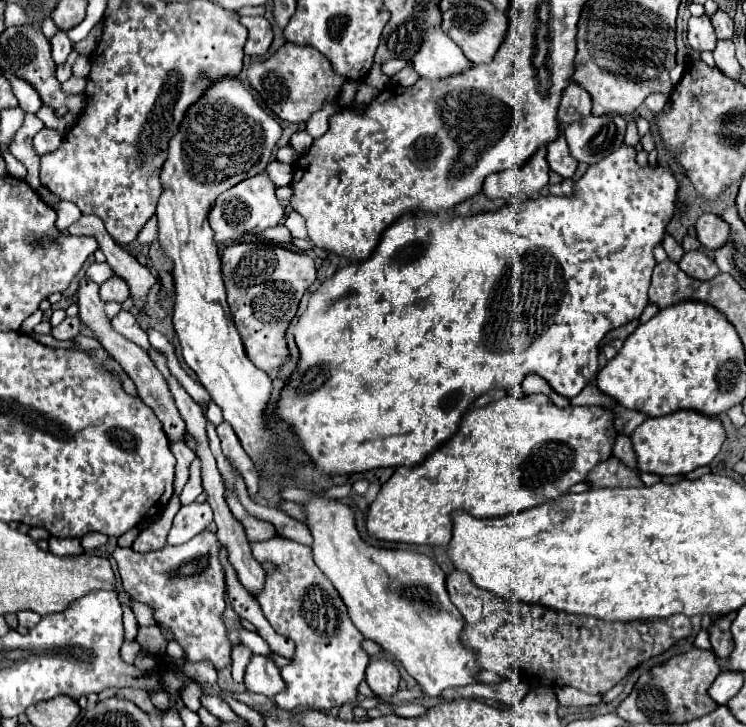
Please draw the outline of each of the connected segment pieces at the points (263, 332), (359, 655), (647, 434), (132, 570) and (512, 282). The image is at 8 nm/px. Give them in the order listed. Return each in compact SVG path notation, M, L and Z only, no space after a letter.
M272 242L232 244L222 252L222 276L230 314L240 332L246 356L256 368L268 372L286 362L284 332L298 310L304 290L316 280L316 266L308 254L298 254Z
M282 536L252 542L250 546L258 562L270 558L270 562L278 566L274 574L266 576L264 590L256 600L272 628L296 644L292 664L280 670L286 690L276 694L278 704L284 704L284 710L292 710L298 704L310 704L316 710L332 710L346 702L354 702L358 696L356 688L364 680L364 670L368 666L368 654L360 646L364 638L350 622L348 610L330 580L326 580L314 564L312 550Z
M684 410L658 418L646 418L632 434L632 450L636 454L636 466L640 472L652 472L658 476L686 474L694 468L710 464L724 442L724 426L718 418L706 418L698 412Z
M204 530L190 542L178 546L164 546L154 552L134 552L132 548L116 548L114 560L118 564L122 586L132 600L150 604L158 626L172 630L174 640L186 650L186 660L212 660L220 670L230 664L232 642L222 620L226 608L224 586L226 574L220 564L222 544L214 532Z
M622 144L618 150L602 158L588 168L588 172L576 182L574 194L570 198L558 198L544 194L534 202L518 202L504 206L496 212L474 214L466 218L440 218L432 214L406 214L398 218L384 234L368 260L352 262L340 268L332 278L326 278L316 292L310 294L306 312L300 316L294 328L294 340L300 350L300 360L294 372L284 384L274 416L282 420L292 434L298 438L300 448L310 456L320 474L356 474L376 468L396 468L396 466L416 466L430 456L438 446L442 446L450 436L456 434L464 412L472 402L492 388L514 388L524 382L528 374L544 378L550 388L564 398L574 398L582 392L590 378L600 370L598 364L598 344L614 328L628 324L644 312L648 304L650 276L656 266L654 246L658 246L666 234L666 226L676 210L678 180L672 170L656 166L638 166L634 146Z

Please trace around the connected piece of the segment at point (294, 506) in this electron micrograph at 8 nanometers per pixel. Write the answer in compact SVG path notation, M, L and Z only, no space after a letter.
M282 502L280 508L282 508L288 516L292 516L292 518L296 518L296 520L300 520L300 522L306 522L306 512L304 512L302 504L298 504L298 502Z

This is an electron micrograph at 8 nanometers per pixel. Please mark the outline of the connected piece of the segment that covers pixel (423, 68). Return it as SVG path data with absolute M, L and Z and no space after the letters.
M438 24L424 34L422 46L412 58L412 66L422 78L438 80L466 70L466 66L470 66L470 60L464 58L456 42L448 38L448 34L444 34Z

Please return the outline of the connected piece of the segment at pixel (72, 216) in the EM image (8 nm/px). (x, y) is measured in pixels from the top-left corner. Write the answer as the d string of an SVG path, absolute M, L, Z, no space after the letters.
M58 200L54 204L54 210L56 210L56 216L58 216L56 226L70 226L82 216L82 212L68 200Z

